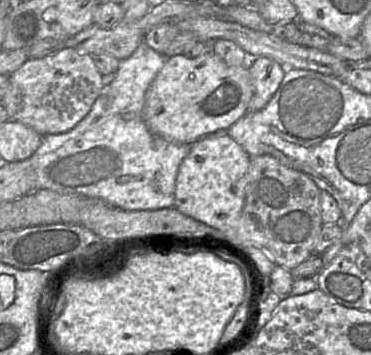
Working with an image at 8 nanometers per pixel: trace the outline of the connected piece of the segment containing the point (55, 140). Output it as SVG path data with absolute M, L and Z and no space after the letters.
M142 40L130 57L119 61L114 79L108 85L103 85L101 94L82 120L67 132L42 136L40 146L29 157L38 189L100 198L124 210L156 210L174 205L178 169L188 155L191 144L171 142L156 135L143 118L146 92L165 64L165 59L164 55Z

